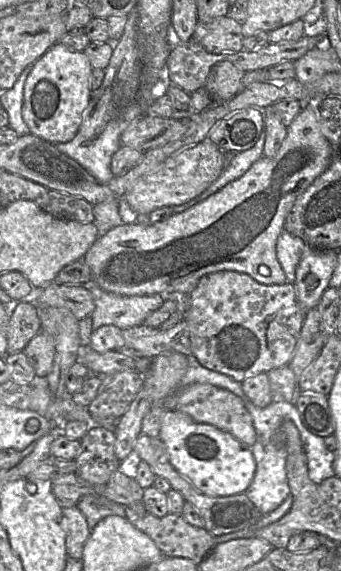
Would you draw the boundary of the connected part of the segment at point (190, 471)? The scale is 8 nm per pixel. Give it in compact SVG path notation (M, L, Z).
M177 410L166 411L161 418L159 439L168 451L171 465L204 495L225 497L242 494L253 480L256 462L252 449L225 431L196 423L187 414Z

